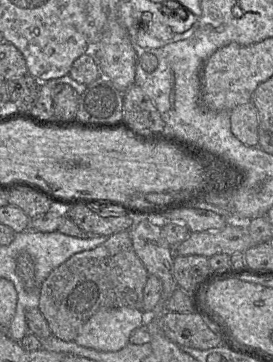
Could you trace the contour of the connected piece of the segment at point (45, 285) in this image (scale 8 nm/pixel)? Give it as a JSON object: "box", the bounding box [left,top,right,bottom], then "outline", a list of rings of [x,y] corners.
{"box":[38,231,149,341],"outline":[[[121,231],[109,236],[94,249],[74,254],[55,268],[41,285],[38,308],[47,320],[52,335],[63,341],[75,341],[82,326],[101,308],[131,307],[142,310],[143,290],[149,275],[133,248],[130,231]]]}

